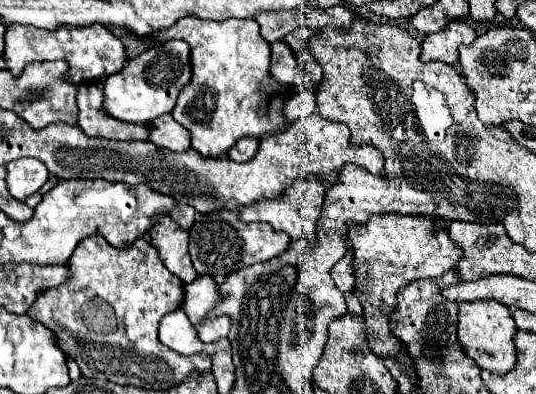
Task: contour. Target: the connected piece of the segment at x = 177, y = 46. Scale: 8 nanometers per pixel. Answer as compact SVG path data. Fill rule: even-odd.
M167 41L163 45L151 47L127 61L123 71L107 77L105 81L105 101L103 109L109 117L125 123L149 123L163 113L171 113L177 95L185 83L191 81L189 47L185 41Z

